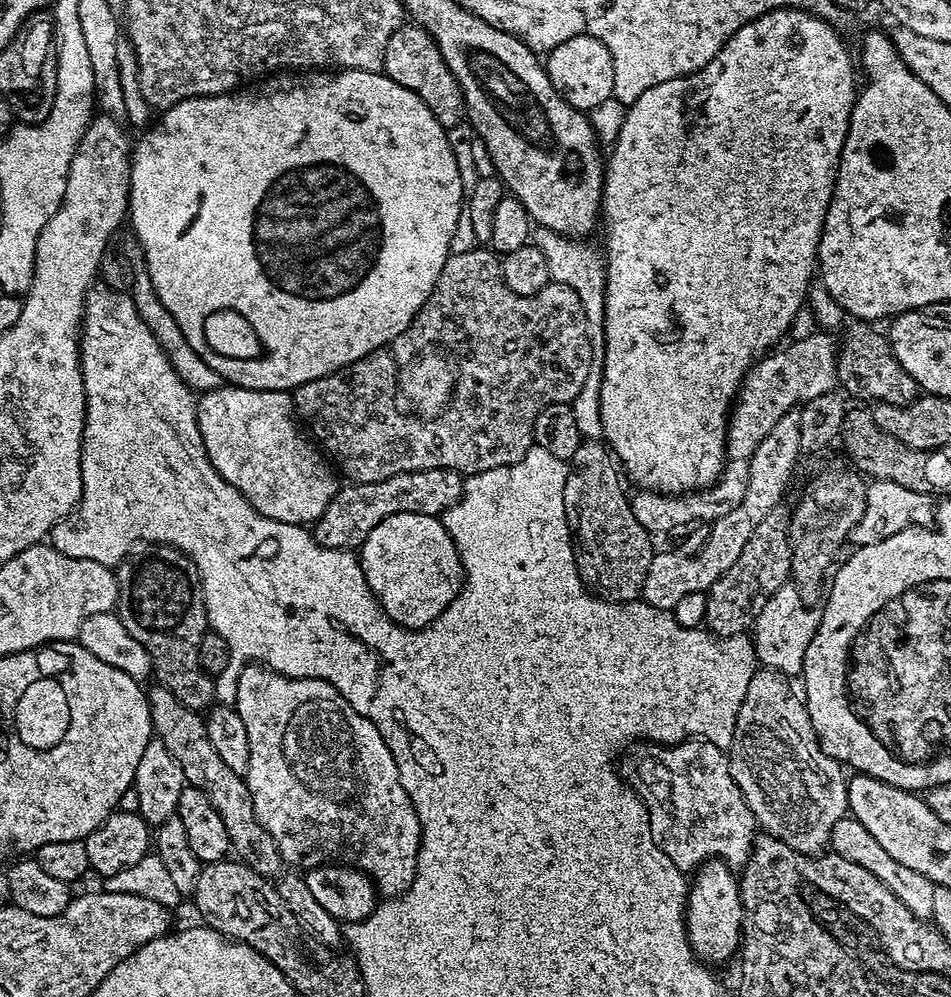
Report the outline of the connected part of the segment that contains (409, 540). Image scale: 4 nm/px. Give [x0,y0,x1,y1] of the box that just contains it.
[358,513,461,630]

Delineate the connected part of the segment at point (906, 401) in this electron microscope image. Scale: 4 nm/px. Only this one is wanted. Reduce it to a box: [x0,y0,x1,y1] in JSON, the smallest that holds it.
[834,326,918,405]

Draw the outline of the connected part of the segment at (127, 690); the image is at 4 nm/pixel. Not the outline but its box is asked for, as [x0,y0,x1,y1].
[56,641,154,812]

